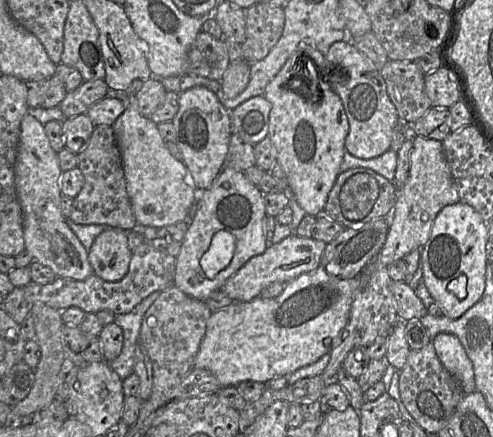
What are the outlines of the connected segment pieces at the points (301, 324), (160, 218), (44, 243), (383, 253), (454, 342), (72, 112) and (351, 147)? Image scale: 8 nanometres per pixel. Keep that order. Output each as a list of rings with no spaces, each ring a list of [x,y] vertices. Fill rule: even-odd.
[[[320,265],[286,283],[282,293],[275,298],[263,299],[259,296],[248,302],[233,302],[211,314],[206,334],[194,359],[194,369],[209,370],[222,387],[228,387],[237,386],[243,381],[270,382],[315,363],[331,352],[331,347],[325,347],[324,339],[330,337],[333,340],[347,325],[359,287],[360,277],[340,279],[328,274]]]
[[[127,106],[112,129],[121,153],[127,193],[137,223],[159,229],[185,221],[196,202],[196,188],[185,164],[171,155],[157,124]]]
[[[25,115],[21,121],[14,165],[14,184],[23,212],[25,250],[34,261],[49,267],[58,277],[81,281],[94,273],[88,260],[88,251],[70,229],[62,214],[61,174],[57,152],[49,143],[44,125],[32,115]]]
[[[414,136],[408,179],[403,188],[397,192],[396,202],[390,215],[388,235],[383,248],[375,258],[377,262],[388,267],[392,262],[403,259],[414,249],[422,249],[429,239],[438,213],[445,206],[459,201],[458,190],[446,161],[442,142]]]
[[[439,333],[432,342],[440,362],[456,379],[463,392],[474,392],[473,365],[460,340],[453,334]]]
[[[104,80],[84,81],[78,88],[66,94],[59,107],[66,119],[87,114],[88,109],[108,96],[110,91]]]
[[[352,40],[335,42],[326,54],[330,75],[334,71],[337,87],[334,91],[339,95],[348,118],[349,132],[345,139],[345,149],[354,157],[371,159],[388,151],[392,143],[392,135],[401,121],[396,107],[387,93],[387,86],[380,70],[353,44]]]

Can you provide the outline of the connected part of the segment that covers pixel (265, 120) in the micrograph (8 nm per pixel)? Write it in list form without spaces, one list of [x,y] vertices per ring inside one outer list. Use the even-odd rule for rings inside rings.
[[[262,95],[252,97],[231,111],[232,133],[238,133],[246,142],[255,145],[268,136],[270,102]]]

